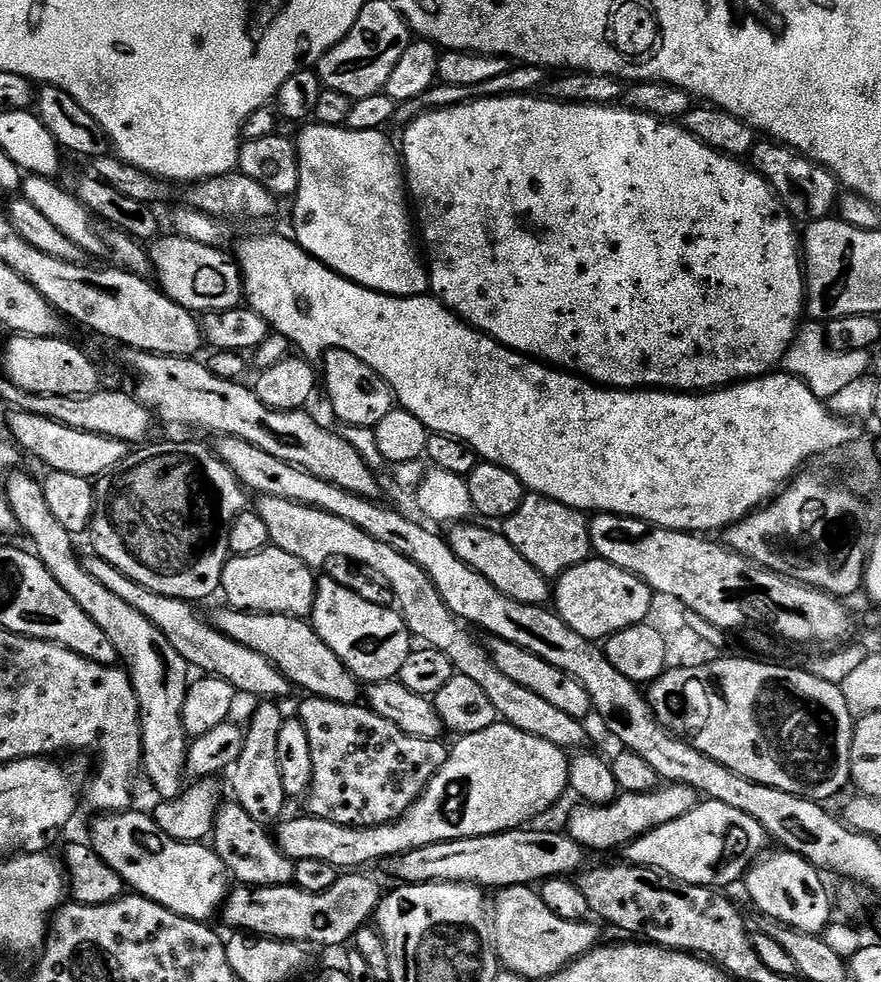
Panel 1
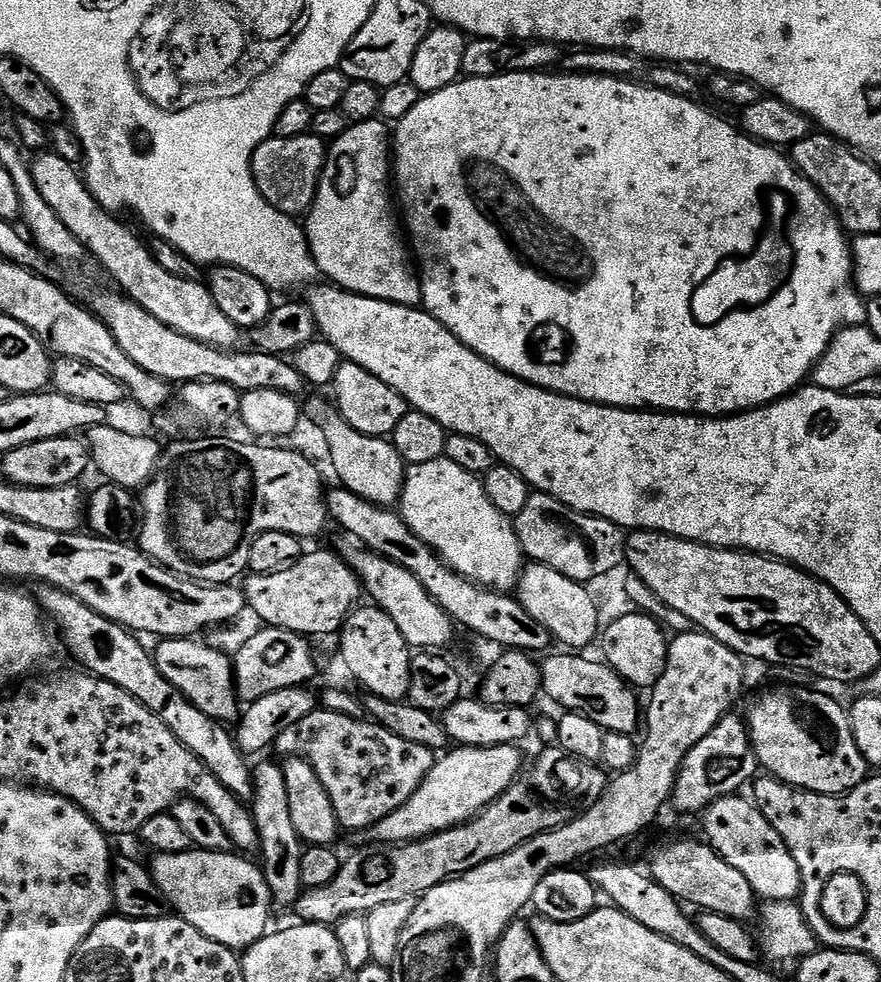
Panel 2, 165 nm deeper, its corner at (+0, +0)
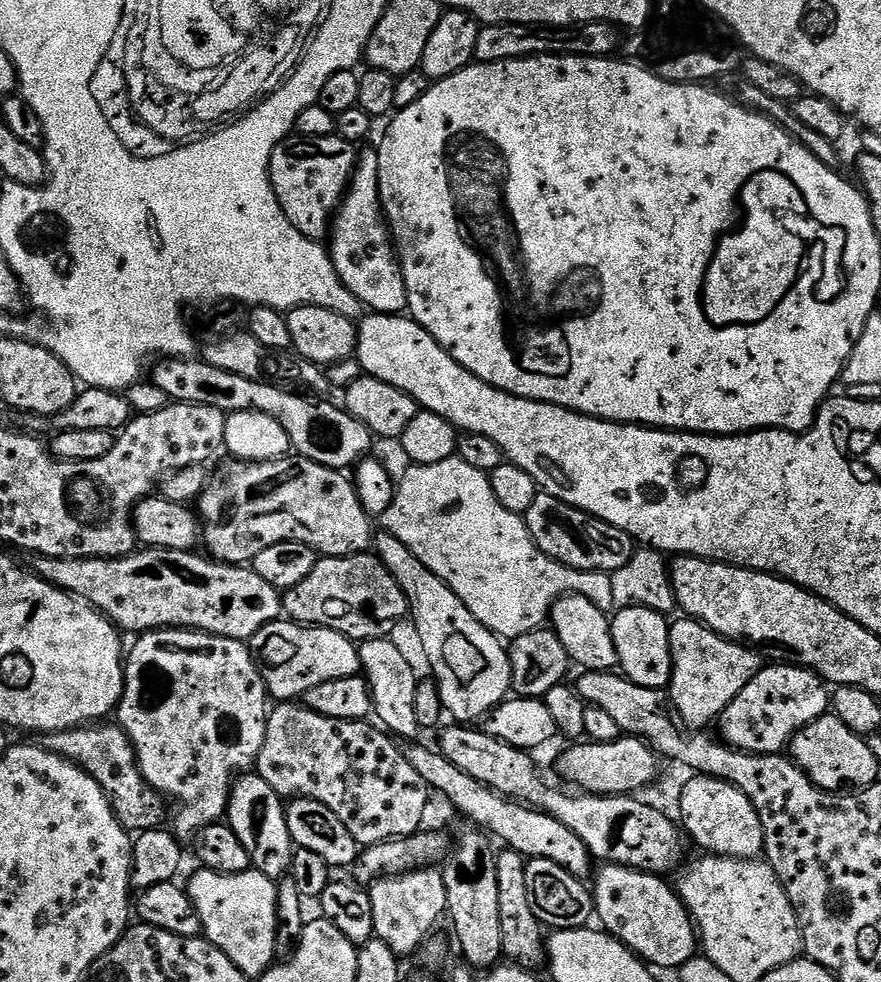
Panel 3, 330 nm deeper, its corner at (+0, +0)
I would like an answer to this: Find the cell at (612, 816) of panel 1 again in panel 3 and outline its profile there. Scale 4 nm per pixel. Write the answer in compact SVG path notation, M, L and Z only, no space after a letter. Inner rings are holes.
M772 662L769 665L769 668L768 665L761 667L760 673L750 678L742 694L738 694L738 698L734 698L730 706L726 706L726 710L720 715L718 721L721 732L719 735L723 743L729 744L732 748L738 748L741 752L753 752L755 756L774 756L783 753L791 745L796 733L825 715L830 708L829 685L815 672L787 662Z

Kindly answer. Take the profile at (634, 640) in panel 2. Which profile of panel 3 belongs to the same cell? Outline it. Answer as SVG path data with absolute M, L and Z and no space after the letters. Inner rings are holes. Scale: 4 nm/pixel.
M646 608L619 610L611 617L612 641L618 650L619 671L630 682L647 688L667 689L672 682L672 651L670 650L670 620L667 615Z

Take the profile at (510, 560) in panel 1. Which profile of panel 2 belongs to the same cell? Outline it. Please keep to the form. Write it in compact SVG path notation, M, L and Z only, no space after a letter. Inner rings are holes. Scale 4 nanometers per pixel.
M528 562L521 571L520 581L516 583L514 596L526 614L538 622L538 626L546 626L553 641L561 640L568 650L584 650L595 636L597 639L602 628L596 600L584 588L587 587L581 581L566 578L566 574L558 574L558 570L550 566Z

